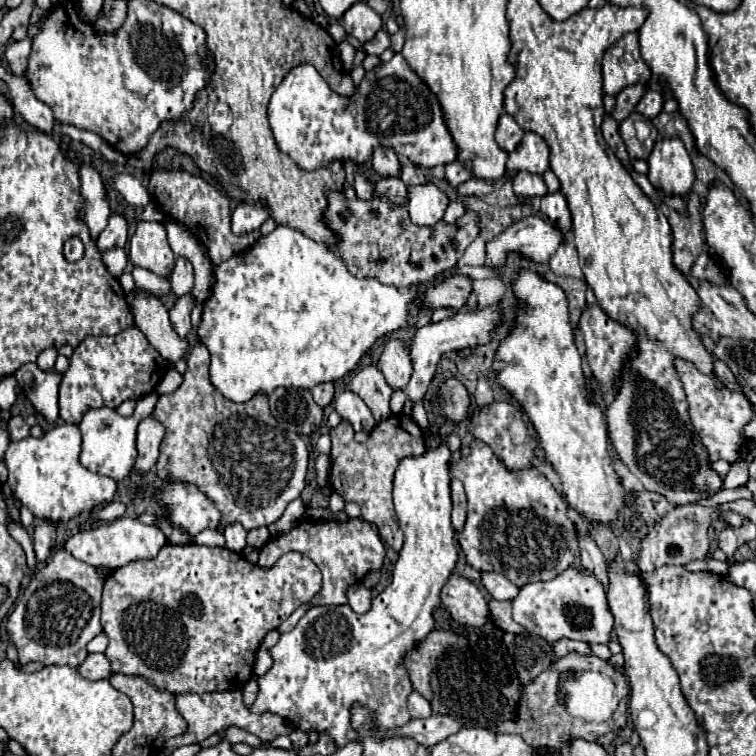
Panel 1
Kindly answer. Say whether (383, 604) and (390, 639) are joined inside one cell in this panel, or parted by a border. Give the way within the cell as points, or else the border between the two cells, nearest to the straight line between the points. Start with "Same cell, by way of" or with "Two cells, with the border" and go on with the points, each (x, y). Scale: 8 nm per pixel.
Same cell, by way of (380, 623)

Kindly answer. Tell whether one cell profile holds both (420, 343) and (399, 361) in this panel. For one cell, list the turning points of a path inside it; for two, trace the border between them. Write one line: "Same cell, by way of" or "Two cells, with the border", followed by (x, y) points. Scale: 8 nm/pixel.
Two cells, with the border (405, 389), (405, 387), (410, 381), (413, 371), (412, 358), (409, 356), (408, 346)

